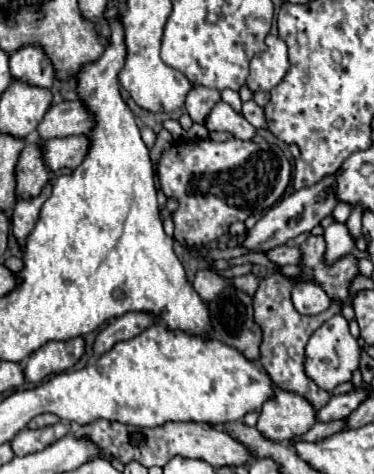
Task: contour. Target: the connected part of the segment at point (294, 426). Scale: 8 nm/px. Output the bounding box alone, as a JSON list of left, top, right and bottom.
[257,389,317,441]

